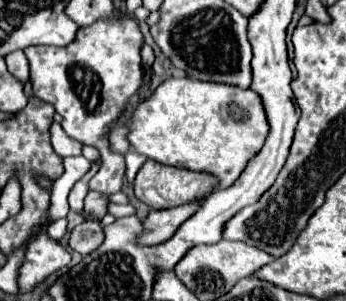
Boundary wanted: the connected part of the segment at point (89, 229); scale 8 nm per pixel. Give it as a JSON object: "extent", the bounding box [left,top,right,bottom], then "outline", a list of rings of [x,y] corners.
{"extent":[69,222,105,256],"outline":[[[83,222],[79,226],[75,226],[75,230],[71,232],[71,238],[69,238],[69,246],[73,250],[77,250],[79,254],[87,256],[89,252],[97,250],[105,240],[105,234],[103,234],[103,226],[99,222]]]}

